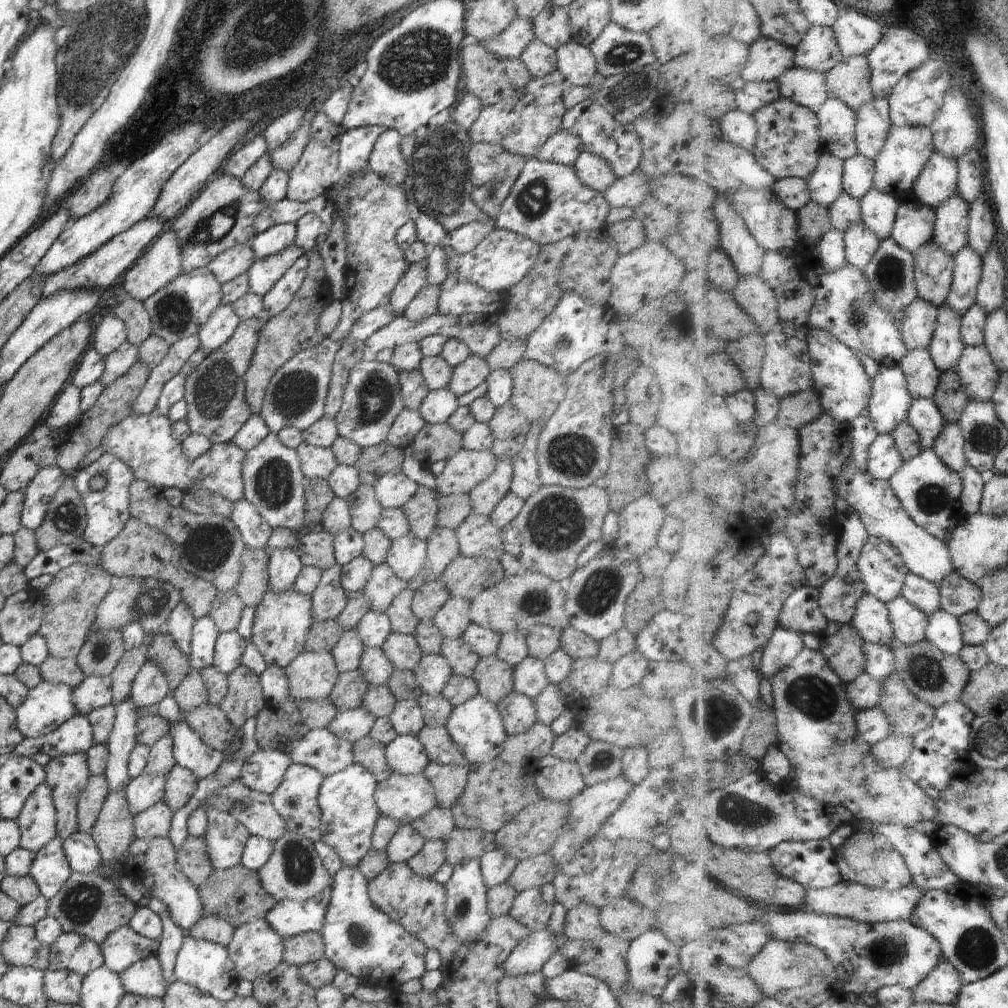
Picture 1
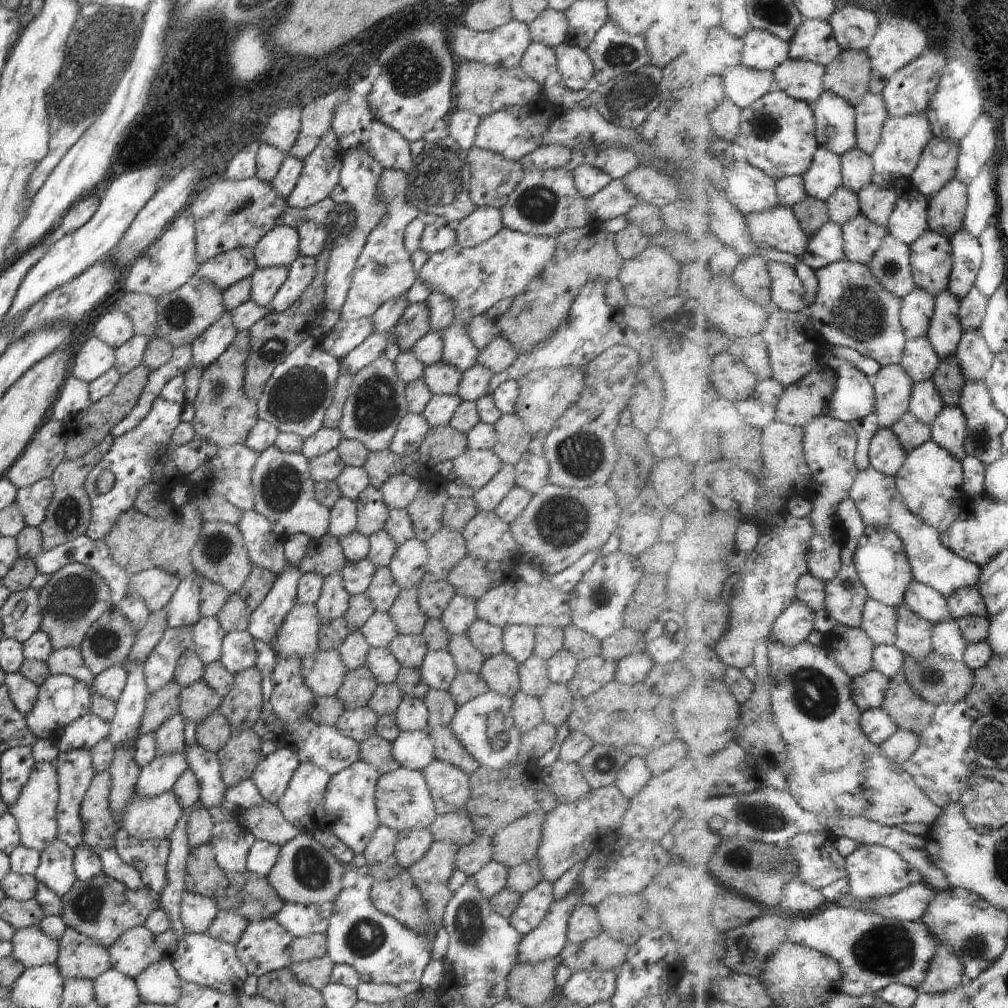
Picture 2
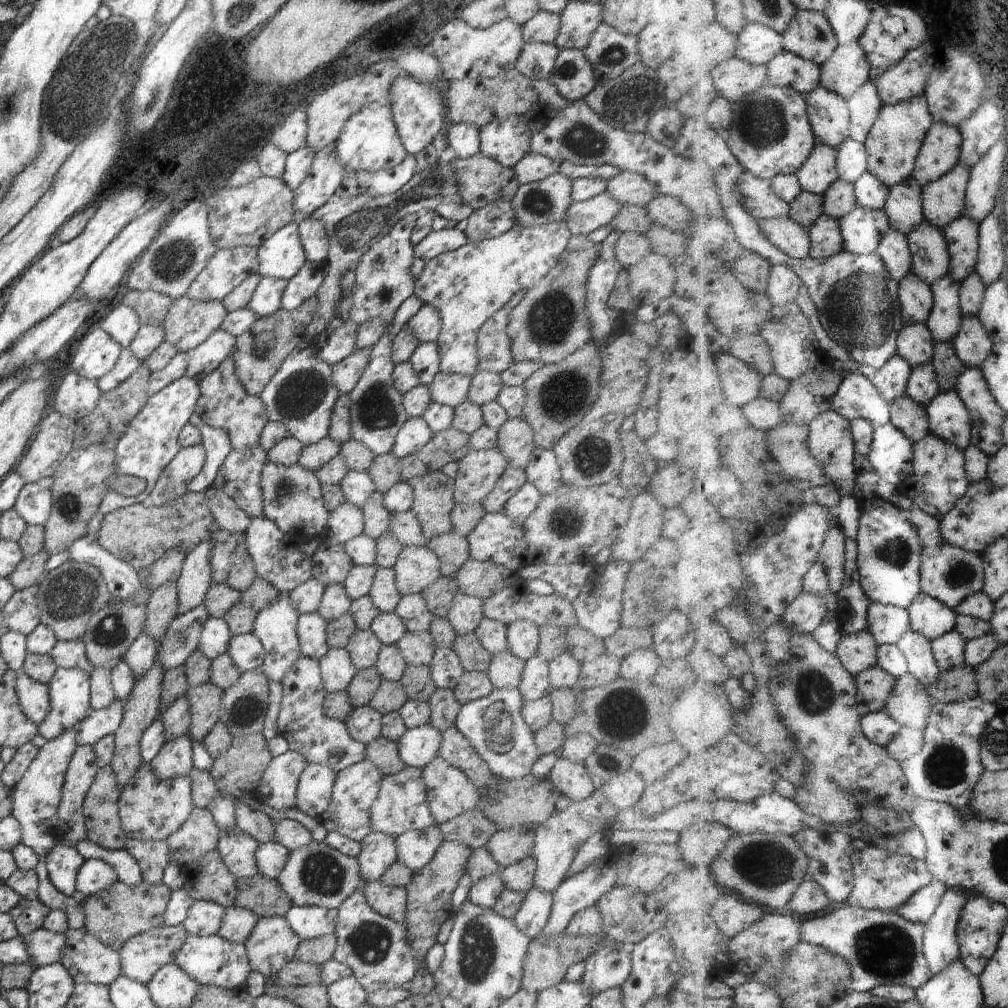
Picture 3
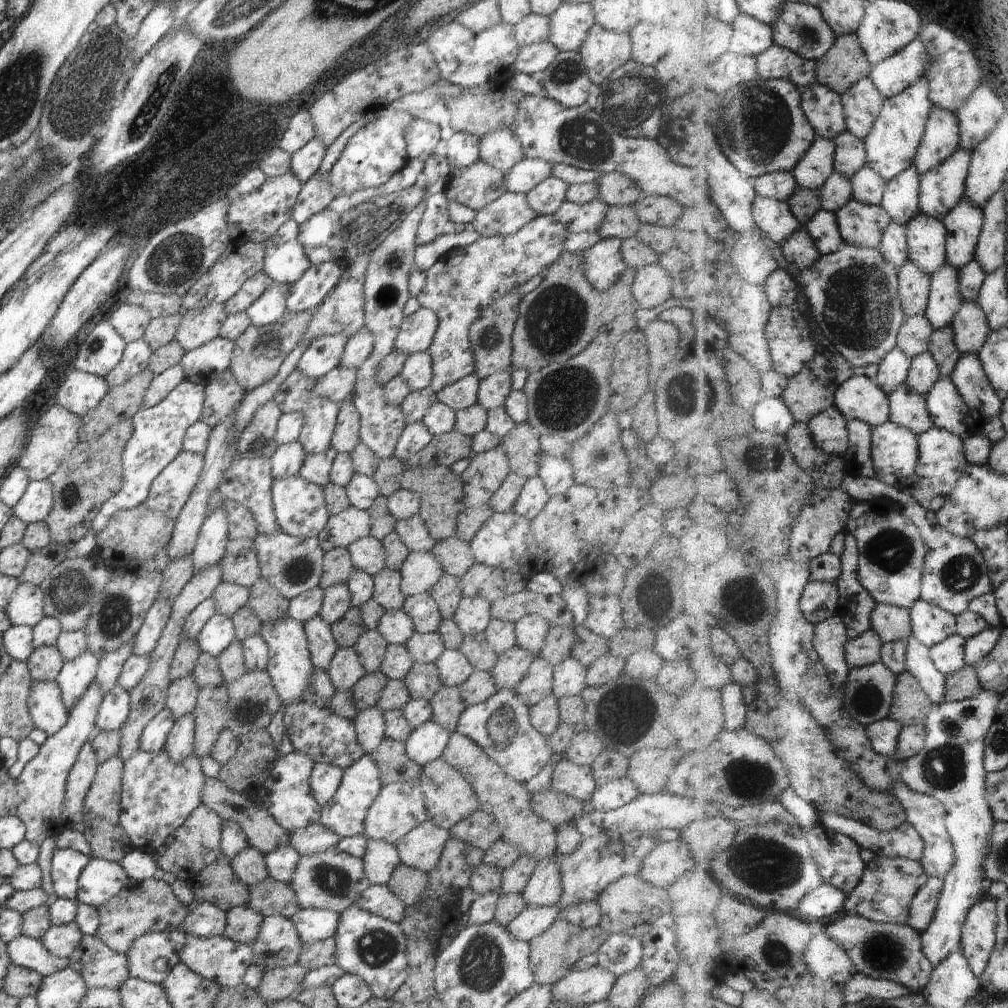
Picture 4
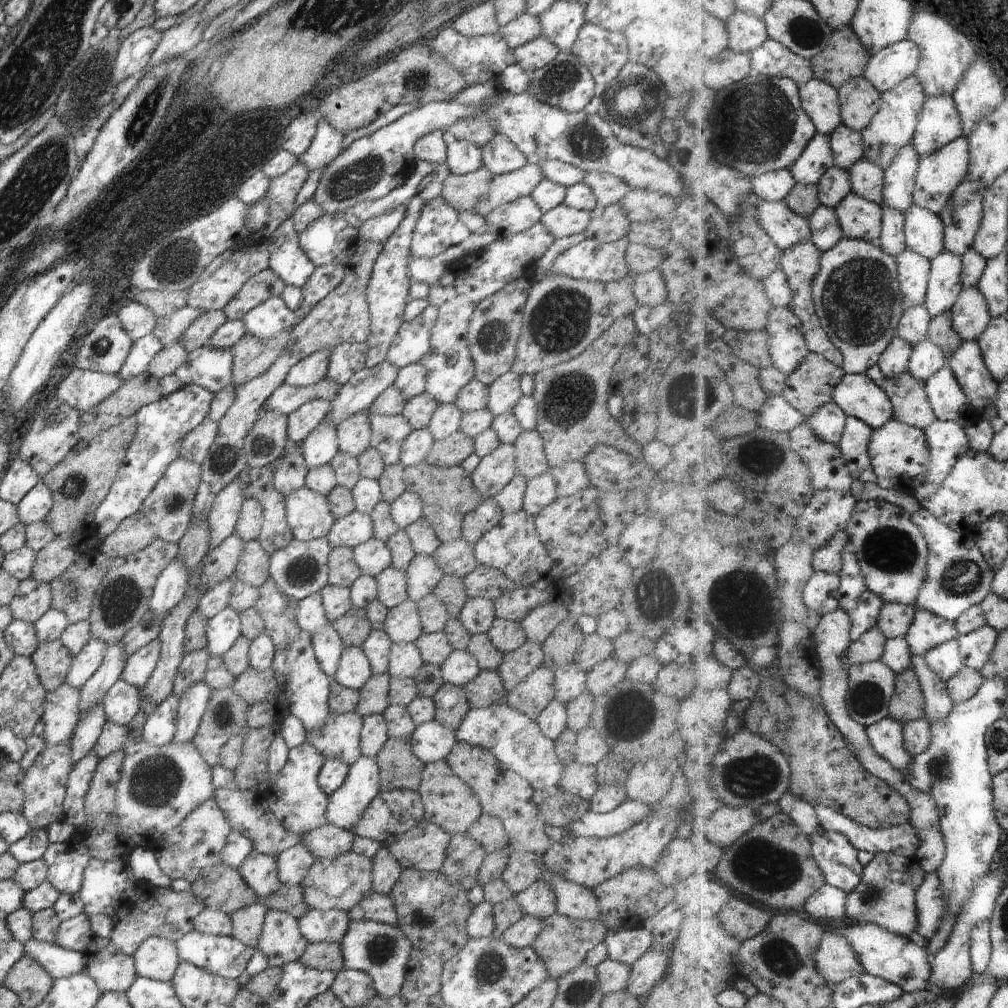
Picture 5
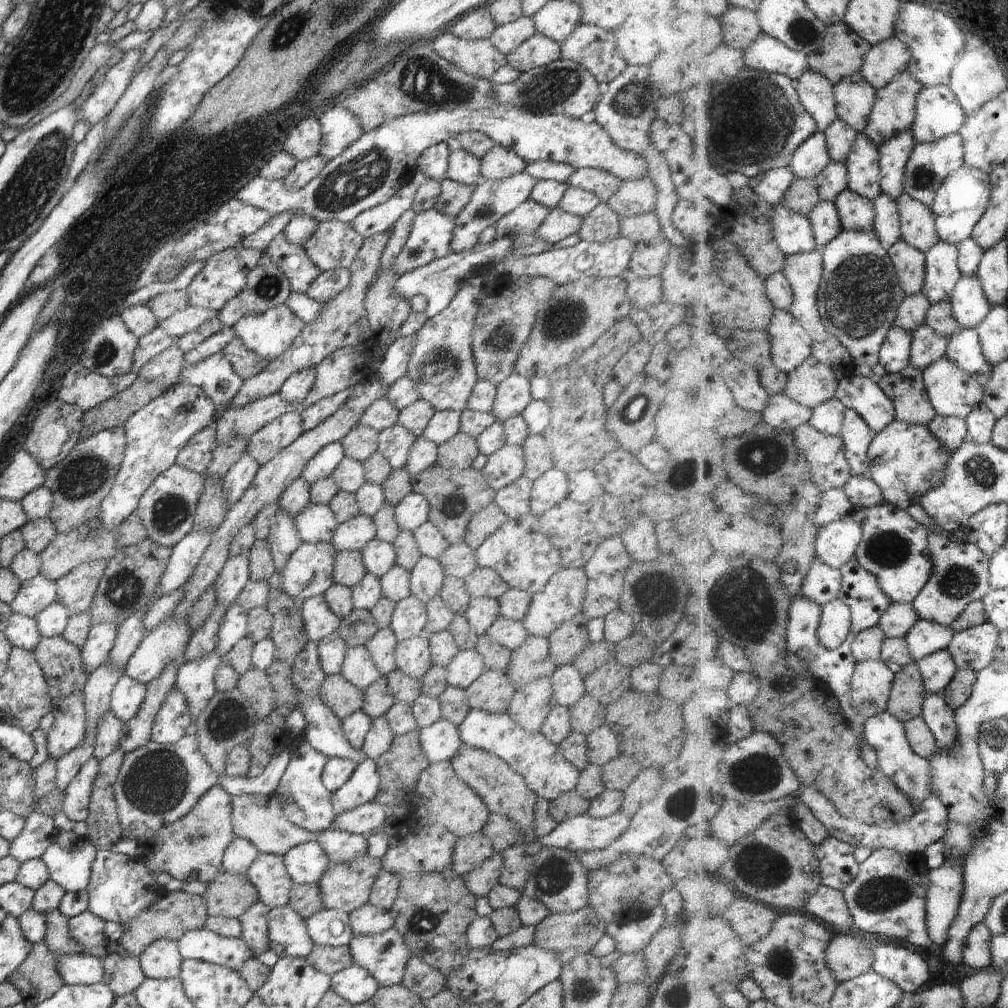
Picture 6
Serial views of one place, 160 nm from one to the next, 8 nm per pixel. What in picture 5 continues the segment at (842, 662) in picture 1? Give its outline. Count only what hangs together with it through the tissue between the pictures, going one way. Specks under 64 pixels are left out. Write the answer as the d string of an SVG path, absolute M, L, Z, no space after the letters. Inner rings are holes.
M878 626L869 630L860 640L853 641L848 649L847 660L851 665L882 661L888 638Z

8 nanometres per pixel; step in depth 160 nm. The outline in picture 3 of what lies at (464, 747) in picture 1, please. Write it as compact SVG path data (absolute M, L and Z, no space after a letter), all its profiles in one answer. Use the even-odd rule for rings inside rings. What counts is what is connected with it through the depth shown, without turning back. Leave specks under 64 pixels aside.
M495 688L488 696L461 705L455 720L455 727L486 761L494 776L508 781L530 774L532 765L540 757L533 732L521 715L524 701L518 689Z

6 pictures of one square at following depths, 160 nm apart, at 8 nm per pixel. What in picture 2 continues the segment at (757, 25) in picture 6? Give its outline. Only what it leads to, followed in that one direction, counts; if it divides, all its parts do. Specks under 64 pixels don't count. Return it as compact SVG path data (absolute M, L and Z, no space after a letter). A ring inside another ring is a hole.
M762 29L745 36L743 64L761 71L775 71L791 58L791 42Z

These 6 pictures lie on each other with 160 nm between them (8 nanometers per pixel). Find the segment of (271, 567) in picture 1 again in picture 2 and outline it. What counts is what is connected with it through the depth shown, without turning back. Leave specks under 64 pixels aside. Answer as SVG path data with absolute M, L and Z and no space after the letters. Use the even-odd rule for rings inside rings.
M288 562L287 567L277 574L274 584L262 604L251 611L247 631L254 639L270 644L275 639L278 627L281 627L284 617L297 603L297 586L301 577L298 566Z

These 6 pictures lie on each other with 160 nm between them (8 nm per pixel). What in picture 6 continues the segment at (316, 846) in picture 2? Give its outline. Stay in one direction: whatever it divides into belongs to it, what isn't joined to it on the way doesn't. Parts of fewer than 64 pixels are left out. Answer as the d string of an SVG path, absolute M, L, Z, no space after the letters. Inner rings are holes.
M366 854L348 862L329 862L317 885L326 909L346 914L369 902L369 894L383 864Z

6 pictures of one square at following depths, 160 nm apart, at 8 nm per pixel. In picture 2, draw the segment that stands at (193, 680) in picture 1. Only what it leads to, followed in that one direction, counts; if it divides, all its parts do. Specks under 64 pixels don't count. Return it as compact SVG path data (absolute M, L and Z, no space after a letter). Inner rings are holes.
M203 680L186 685L179 696L179 710L195 725L201 723L213 710L219 708L221 697Z

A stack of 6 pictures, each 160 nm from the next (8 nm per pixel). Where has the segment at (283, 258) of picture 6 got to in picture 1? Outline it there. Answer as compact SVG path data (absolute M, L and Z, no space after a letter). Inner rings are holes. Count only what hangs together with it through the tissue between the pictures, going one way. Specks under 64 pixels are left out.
M280 223L260 234L254 235L248 243L255 252L255 258L261 259L294 245L296 235L295 223Z

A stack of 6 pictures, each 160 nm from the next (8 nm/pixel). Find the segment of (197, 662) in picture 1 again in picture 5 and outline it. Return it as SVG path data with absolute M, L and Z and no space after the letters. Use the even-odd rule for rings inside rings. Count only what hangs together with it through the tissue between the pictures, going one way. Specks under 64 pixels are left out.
M230 606L221 610L207 620L205 635L210 656L222 657L241 635L239 613Z

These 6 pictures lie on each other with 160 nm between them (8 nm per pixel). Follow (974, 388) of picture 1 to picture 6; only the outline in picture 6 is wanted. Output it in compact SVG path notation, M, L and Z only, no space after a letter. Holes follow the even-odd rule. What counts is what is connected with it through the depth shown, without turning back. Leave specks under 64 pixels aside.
M963 275L951 299L963 329L977 329L994 307L978 275Z

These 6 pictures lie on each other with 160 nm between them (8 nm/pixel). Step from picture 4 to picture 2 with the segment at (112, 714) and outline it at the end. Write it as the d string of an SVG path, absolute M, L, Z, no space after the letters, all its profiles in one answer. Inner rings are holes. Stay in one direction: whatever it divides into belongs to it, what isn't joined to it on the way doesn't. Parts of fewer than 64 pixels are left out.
M91 712L71 722L57 740L55 747L60 753L74 749L89 751L95 744L107 738L110 732L109 722L98 718Z

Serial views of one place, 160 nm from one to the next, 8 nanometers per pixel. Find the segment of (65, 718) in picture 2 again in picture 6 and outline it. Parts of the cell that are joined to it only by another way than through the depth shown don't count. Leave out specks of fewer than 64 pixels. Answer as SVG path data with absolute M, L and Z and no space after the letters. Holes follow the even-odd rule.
M112 623L92 626L88 638L81 648L81 663L86 673L90 674L105 664L108 653L113 647L116 631L117 626Z

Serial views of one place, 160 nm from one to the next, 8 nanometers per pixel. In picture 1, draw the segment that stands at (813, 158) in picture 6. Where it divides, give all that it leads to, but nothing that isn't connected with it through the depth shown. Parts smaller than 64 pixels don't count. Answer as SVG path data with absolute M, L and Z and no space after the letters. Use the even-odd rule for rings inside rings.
M822 153L818 170L808 180L813 200L831 207L846 191L844 174L844 160Z

